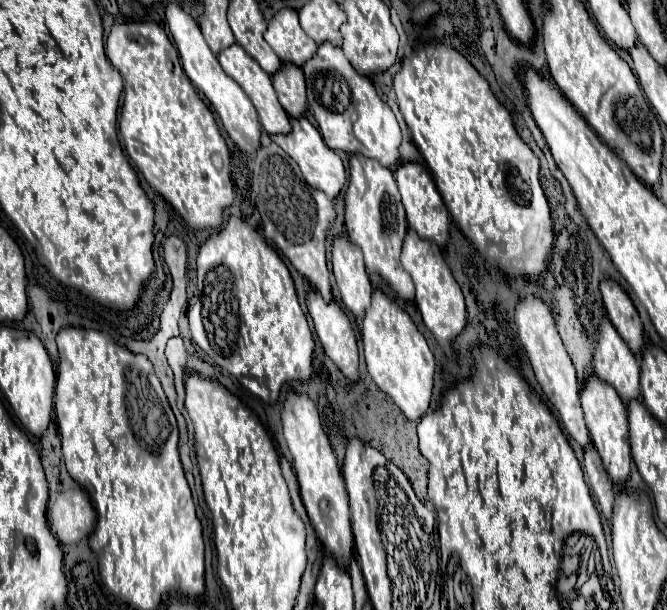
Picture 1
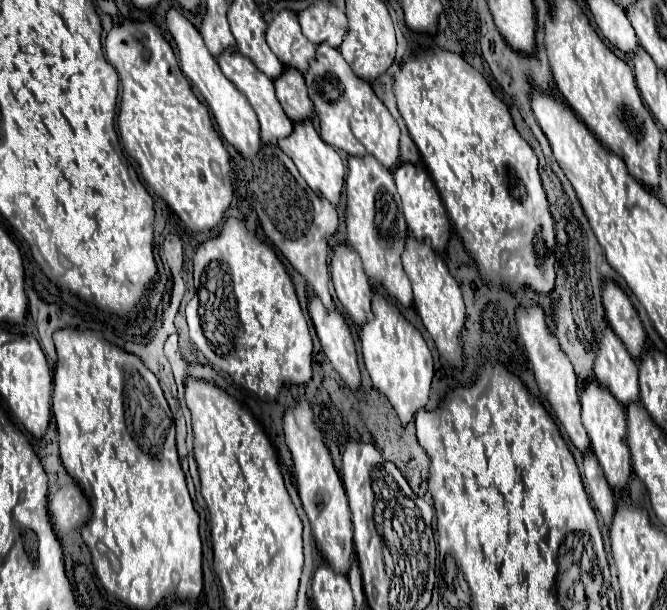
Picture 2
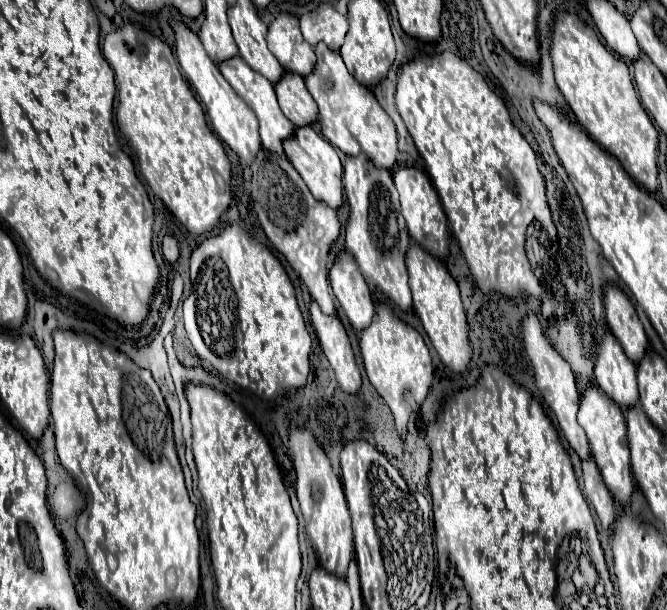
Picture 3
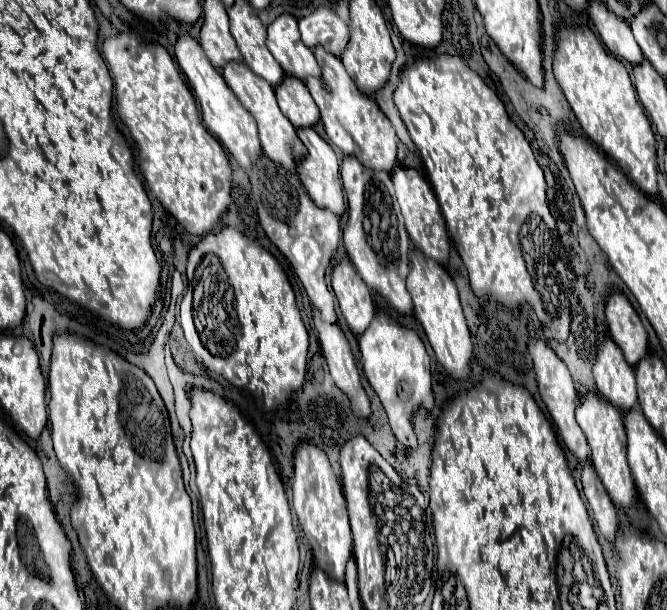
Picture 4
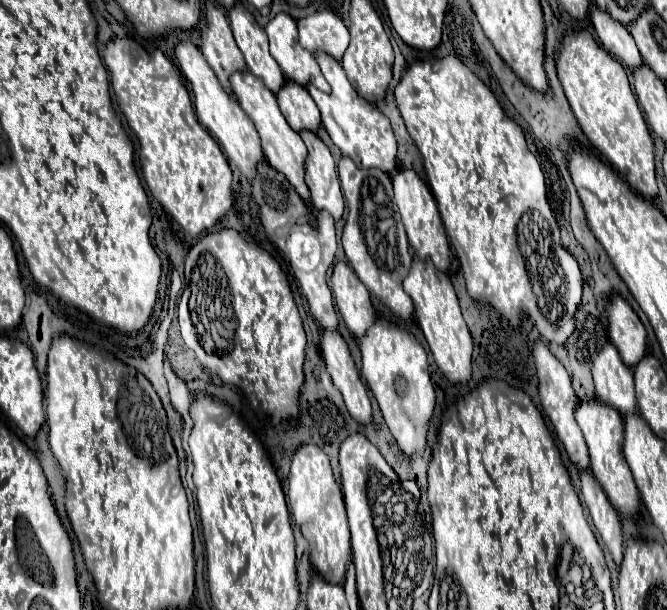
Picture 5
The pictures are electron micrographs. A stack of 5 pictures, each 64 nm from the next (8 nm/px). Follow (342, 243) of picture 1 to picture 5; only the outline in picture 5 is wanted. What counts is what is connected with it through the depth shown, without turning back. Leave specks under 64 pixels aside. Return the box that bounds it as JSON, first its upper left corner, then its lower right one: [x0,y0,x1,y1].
[332,262,374,338]

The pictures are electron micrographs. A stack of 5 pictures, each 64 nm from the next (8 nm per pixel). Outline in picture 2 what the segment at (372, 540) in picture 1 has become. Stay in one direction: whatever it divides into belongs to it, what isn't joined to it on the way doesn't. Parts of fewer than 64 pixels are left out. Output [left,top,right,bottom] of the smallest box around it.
[342,442,384,552]

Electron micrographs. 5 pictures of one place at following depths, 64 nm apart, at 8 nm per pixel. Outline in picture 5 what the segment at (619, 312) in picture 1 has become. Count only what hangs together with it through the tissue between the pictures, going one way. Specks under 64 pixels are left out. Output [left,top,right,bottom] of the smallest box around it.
[608,296,646,368]

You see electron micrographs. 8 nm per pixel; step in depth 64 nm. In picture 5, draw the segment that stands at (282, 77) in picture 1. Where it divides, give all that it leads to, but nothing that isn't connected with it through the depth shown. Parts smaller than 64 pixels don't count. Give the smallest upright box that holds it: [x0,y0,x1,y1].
[276,80,320,132]

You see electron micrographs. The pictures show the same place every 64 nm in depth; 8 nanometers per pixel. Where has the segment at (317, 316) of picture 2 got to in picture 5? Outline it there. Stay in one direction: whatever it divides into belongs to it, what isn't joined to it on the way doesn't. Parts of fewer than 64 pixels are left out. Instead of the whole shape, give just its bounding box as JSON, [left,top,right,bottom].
[320,330,372,424]

